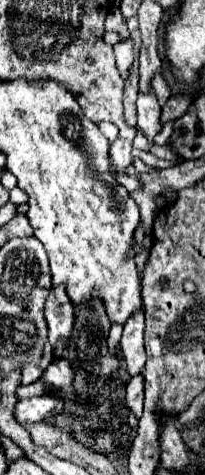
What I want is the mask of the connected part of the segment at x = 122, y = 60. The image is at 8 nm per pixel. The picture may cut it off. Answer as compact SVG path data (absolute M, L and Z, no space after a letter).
M123 38L121 44L113 46L115 50L115 58L117 58L117 68L121 72L123 78L127 78L127 70L133 62L133 40L131 38Z

